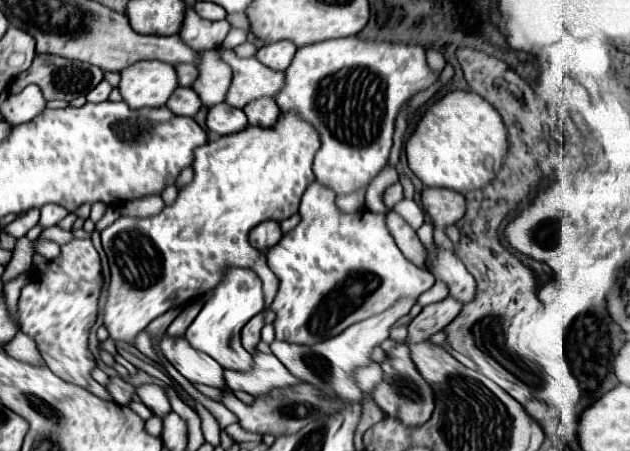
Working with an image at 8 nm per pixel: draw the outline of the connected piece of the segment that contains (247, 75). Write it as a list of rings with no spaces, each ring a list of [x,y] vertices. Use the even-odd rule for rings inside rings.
[[[222,49],[222,59],[232,67],[232,83],[228,87],[226,103],[242,109],[258,97],[274,97],[284,85],[284,73],[264,67],[256,57],[238,59],[232,51]]]

